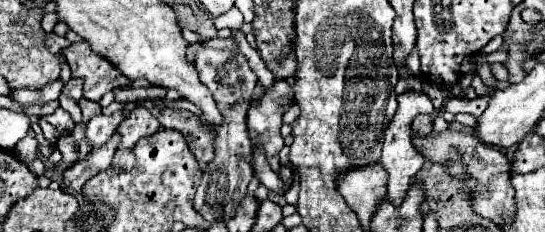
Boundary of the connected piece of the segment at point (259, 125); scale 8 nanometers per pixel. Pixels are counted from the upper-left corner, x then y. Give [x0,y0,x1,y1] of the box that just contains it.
[247,79,291,163]

